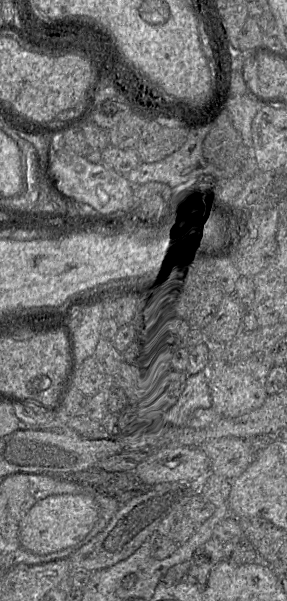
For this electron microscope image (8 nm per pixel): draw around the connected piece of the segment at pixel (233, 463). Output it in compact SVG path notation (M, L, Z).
M236 437L213 439L200 448L209 459L210 473L230 481L240 476L256 456L247 440Z

